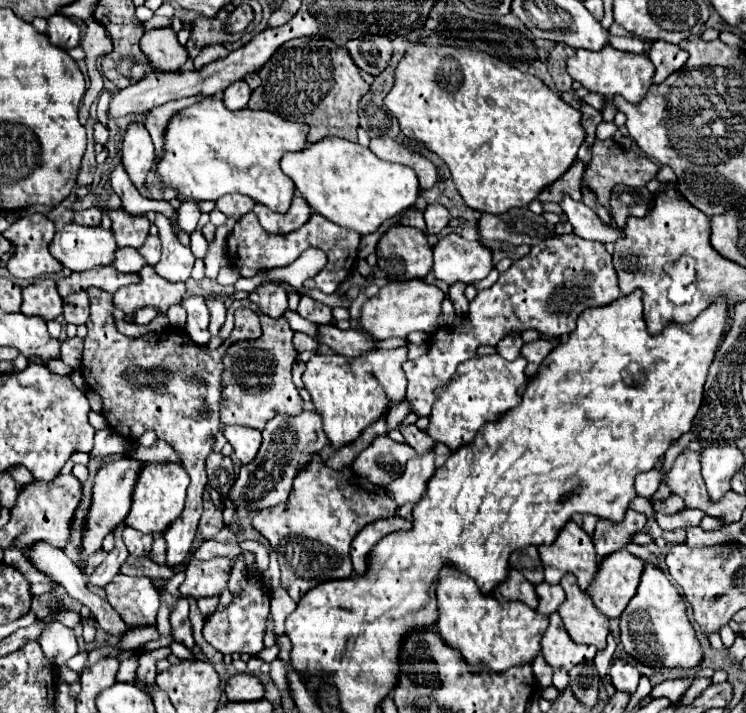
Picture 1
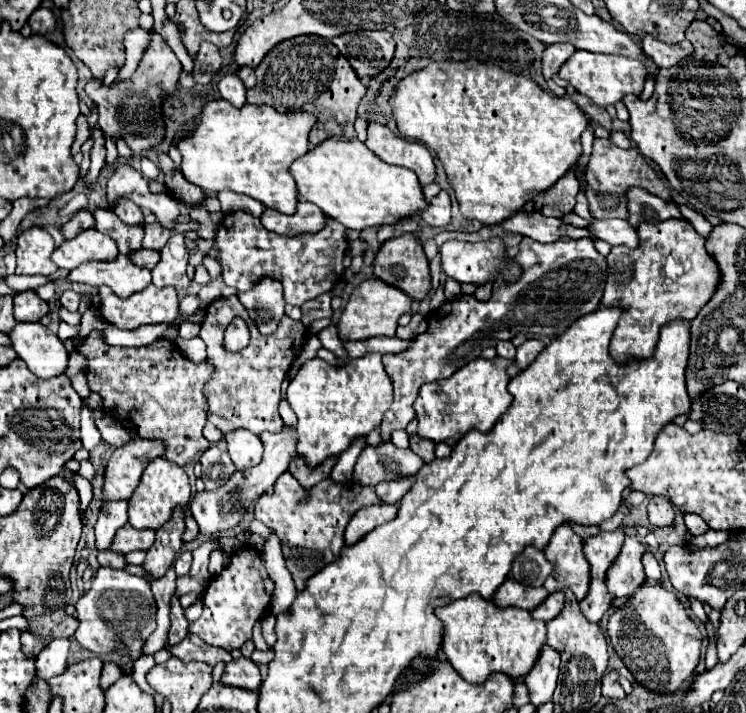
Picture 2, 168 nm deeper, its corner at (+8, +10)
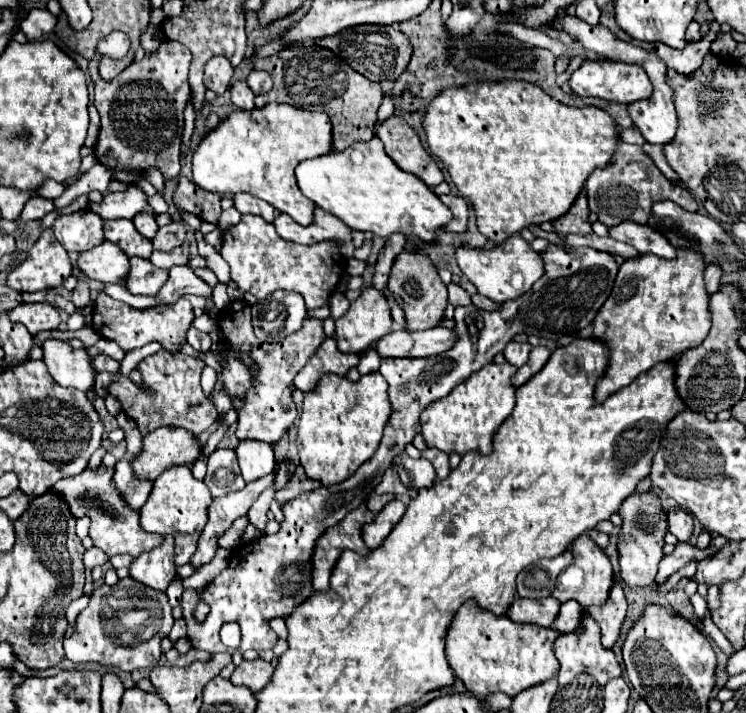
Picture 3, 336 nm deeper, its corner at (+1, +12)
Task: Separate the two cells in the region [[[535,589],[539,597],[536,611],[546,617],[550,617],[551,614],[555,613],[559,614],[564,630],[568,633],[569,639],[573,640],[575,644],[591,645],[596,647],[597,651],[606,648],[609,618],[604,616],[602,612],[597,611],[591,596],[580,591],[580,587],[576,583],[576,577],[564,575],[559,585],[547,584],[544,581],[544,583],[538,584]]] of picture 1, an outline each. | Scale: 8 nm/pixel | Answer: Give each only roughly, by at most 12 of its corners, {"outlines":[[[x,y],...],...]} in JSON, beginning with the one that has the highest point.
{"outlines":[[[573,575],[559,585],[557,614],[575,644],[607,646],[609,618],[580,591]],[[538,584],[536,611],[557,613],[565,600],[562,585]]]}

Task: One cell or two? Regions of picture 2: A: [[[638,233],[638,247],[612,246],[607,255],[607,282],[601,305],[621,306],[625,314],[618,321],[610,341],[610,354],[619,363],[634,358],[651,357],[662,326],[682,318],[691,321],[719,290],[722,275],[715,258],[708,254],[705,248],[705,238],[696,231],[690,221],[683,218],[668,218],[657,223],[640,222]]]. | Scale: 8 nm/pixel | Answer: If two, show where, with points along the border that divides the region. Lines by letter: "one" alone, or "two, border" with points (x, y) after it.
A: one

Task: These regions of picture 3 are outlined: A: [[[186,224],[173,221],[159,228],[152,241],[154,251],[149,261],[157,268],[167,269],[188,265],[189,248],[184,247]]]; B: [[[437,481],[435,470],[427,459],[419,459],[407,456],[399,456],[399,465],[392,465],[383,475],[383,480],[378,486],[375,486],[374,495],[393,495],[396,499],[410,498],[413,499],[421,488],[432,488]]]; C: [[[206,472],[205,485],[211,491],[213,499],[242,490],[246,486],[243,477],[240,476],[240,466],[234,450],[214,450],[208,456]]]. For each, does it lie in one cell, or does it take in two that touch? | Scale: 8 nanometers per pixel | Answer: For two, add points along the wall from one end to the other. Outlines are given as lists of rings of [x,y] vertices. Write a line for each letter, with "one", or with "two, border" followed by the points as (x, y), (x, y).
A: two, border (182, 245), (166, 251), (154, 250)
B: one
C: one

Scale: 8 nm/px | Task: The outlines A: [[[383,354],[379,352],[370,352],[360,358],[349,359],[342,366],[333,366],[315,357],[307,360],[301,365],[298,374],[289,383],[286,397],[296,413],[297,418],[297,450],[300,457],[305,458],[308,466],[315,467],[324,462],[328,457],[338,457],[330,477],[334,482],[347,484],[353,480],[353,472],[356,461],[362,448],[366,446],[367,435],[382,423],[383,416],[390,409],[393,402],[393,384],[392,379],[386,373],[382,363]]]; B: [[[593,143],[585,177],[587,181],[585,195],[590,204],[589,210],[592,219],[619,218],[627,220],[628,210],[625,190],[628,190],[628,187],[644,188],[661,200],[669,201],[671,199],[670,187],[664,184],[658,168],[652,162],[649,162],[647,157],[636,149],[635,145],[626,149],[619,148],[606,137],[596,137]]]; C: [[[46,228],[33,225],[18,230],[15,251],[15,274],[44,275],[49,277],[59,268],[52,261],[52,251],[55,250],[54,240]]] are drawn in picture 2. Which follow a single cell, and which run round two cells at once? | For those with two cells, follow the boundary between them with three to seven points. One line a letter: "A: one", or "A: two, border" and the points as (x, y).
A: two, border (365, 437), (362, 434), (357, 436), (338, 457)
B: one
C: one

